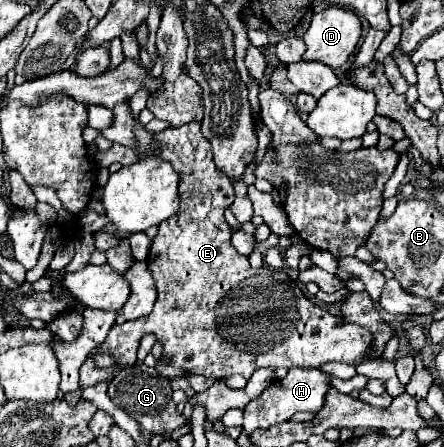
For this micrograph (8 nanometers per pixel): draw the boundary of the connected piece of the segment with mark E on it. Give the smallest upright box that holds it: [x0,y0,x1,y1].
[81,118,371,388]

